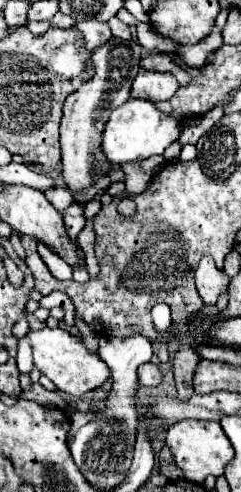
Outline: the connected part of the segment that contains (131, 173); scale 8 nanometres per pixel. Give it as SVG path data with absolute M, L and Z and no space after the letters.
M127 162L120 164L118 168L124 170L124 178L126 178L126 190L128 192L134 192L134 194L140 194L148 182L150 182L150 174L142 172L140 164L138 162Z

